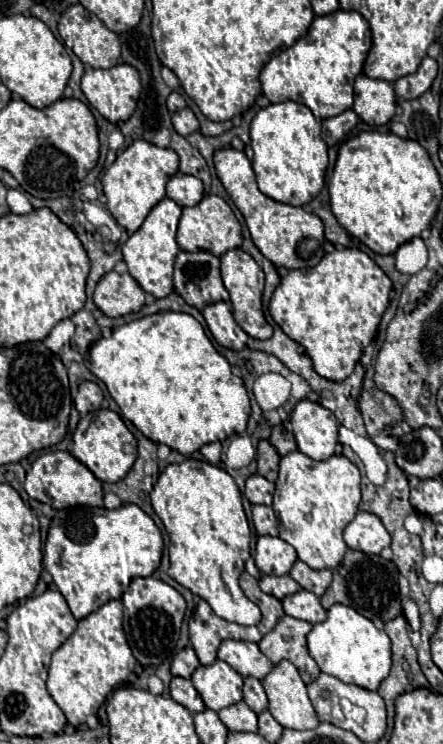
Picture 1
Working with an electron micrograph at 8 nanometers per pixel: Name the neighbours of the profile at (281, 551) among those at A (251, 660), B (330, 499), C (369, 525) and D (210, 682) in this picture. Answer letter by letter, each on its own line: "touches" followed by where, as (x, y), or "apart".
A: apart
B: touches (290, 545)
C: apart
D: apart

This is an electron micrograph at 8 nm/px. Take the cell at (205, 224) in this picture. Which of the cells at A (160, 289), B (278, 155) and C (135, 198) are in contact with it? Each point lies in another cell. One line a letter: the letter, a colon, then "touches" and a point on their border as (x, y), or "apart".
A: touches (177, 229)
B: apart
C: apart

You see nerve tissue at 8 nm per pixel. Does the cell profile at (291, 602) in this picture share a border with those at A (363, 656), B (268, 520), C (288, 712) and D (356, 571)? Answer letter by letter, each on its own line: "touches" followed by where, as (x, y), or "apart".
A: touches (324, 619)
B: apart
C: apart
D: touches (322, 604)

